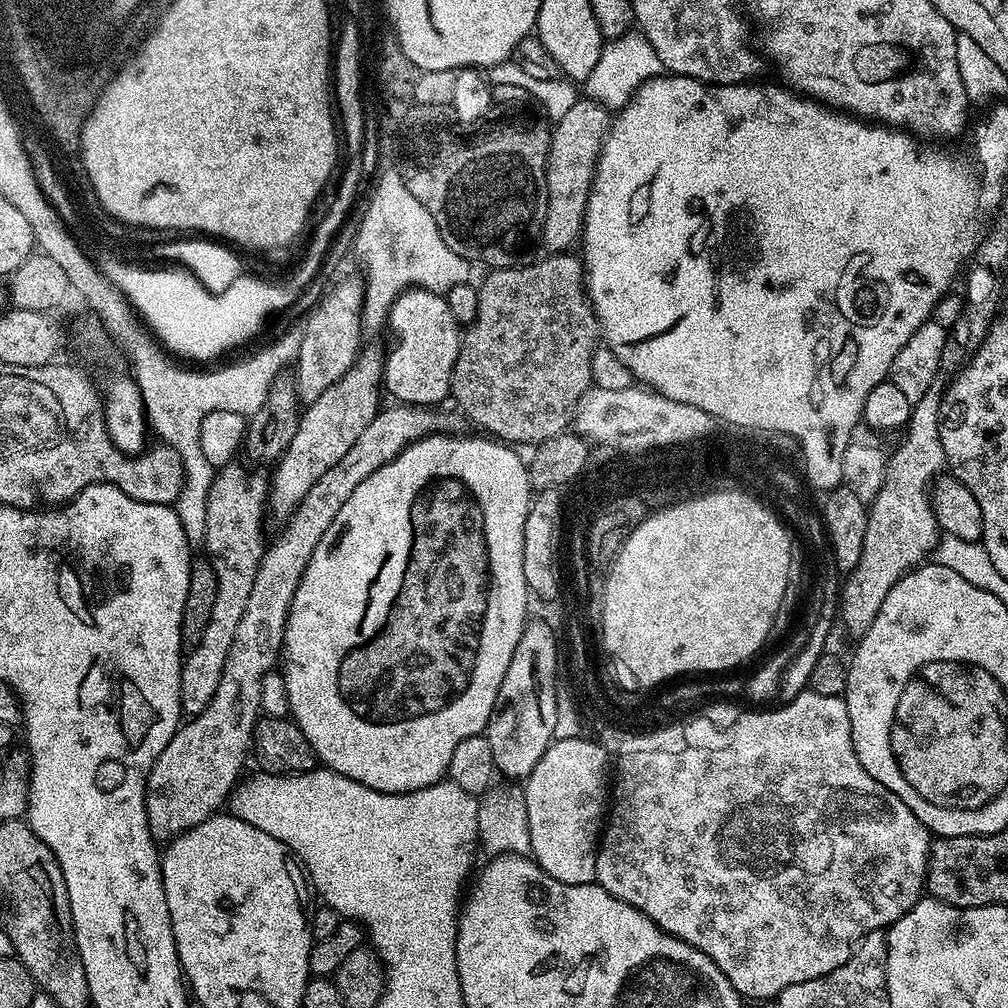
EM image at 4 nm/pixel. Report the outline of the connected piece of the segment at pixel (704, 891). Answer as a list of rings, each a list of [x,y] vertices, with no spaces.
[[[805,690],[792,701],[781,703],[779,707],[773,712],[748,710],[748,720],[740,720],[740,728],[736,728],[736,736],[732,736],[732,744],[728,744],[728,748],[720,748],[720,752],[712,752],[712,756],[704,756],[704,752],[696,752],[696,748],[684,748],[684,752],[680,752],[680,736],[676,736],[676,732],[672,732],[672,736],[664,736],[664,740],[656,740],[656,744],[652,744],[652,752],[648,752],[648,748],[644,748],[644,752],[640,752],[640,747],[638,747],[635,751],[620,754],[614,764],[614,787],[610,792],[610,811],[607,813],[606,823],[602,829],[600,847],[596,850],[595,883],[601,884],[614,898],[634,906],[639,912],[646,913],[662,930],[666,930],[670,935],[677,936],[679,940],[685,940],[688,944],[693,944],[695,948],[705,952],[722,969],[741,997],[747,998],[749,1001],[751,1001],[750,999],[769,999],[768,1001],[771,1001],[779,996],[782,990],[786,990],[786,986],[798,986],[798,982],[810,982],[814,978],[822,978],[822,974],[830,974],[830,970],[838,970],[838,966],[842,966],[842,962],[846,962],[852,957],[852,949],[864,939],[866,934],[887,929],[895,920],[902,918],[902,914],[909,912],[925,895],[928,879],[928,851],[931,850],[933,841],[928,828],[922,826],[922,822],[918,822],[918,818],[910,810],[910,806],[906,806],[906,802],[902,802],[902,798],[898,798],[893,792],[886,790],[886,786],[878,783],[864,769],[862,762],[858,762],[858,754],[852,745],[850,714],[843,696],[827,696]]]

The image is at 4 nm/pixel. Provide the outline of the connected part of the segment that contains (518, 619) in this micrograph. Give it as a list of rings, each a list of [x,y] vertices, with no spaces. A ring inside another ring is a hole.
[[[468,435],[423,436],[406,446],[406,450],[398,453],[389,464],[374,470],[366,482],[358,482],[342,510],[338,510],[334,522],[330,522],[330,530],[322,534],[322,542],[314,546],[314,554],[298,582],[298,590],[294,590],[294,602],[290,602],[282,671],[291,719],[300,727],[323,767],[354,778],[354,782],[362,782],[362,786],[370,786],[370,790],[413,792],[441,783],[447,777],[450,757],[458,742],[479,736],[487,729],[488,719],[496,709],[498,686],[502,686],[502,678],[506,678],[506,666],[510,666],[510,658],[514,658],[524,626],[530,620],[530,593],[526,574],[522,574],[522,542],[534,489],[525,457],[520,457],[515,447],[495,438],[483,440],[480,436]]]

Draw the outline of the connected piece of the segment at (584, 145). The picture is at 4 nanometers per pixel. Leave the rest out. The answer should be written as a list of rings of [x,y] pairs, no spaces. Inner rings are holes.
[[[577,98],[561,120],[555,121],[552,145],[548,151],[548,216],[544,219],[542,244],[552,254],[564,254],[584,231],[584,211],[596,177],[596,160],[610,127],[609,109],[592,99]],[[609,115],[609,116],[608,116]]]

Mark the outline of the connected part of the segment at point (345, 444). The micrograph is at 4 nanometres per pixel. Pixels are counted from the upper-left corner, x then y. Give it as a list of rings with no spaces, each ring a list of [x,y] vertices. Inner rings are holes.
[[[365,347],[350,366],[350,370],[346,370],[346,374],[342,374],[342,378],[338,378],[338,382],[334,382],[334,386],[330,386],[330,390],[326,390],[326,394],[322,394],[322,398],[318,398],[301,411],[298,430],[294,430],[294,439],[290,441],[290,446],[284,451],[283,456],[276,461],[274,465],[276,473],[271,473],[270,476],[266,508],[271,519],[273,516],[274,519],[280,520],[279,522],[287,522],[294,514],[296,507],[306,498],[306,494],[310,494],[310,486],[314,486],[314,482],[318,482],[318,478],[322,478],[322,474],[326,474],[326,470],[330,470],[330,466],[338,466],[338,462],[342,462],[342,458],[346,458],[350,446],[354,446],[354,442],[358,442],[362,430],[366,430],[366,426],[370,426],[370,422],[374,422],[374,418],[382,407],[380,392],[382,396],[385,359],[383,351],[380,353],[376,348]]]

